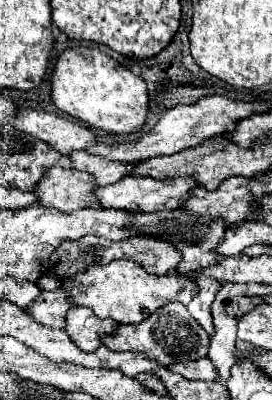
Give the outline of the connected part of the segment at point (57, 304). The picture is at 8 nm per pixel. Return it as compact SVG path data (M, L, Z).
M62 290L54 292L42 292L36 302L32 302L26 310L40 322L42 326L52 326L56 330L64 328L64 316L72 308L70 302L66 302L66 296Z

